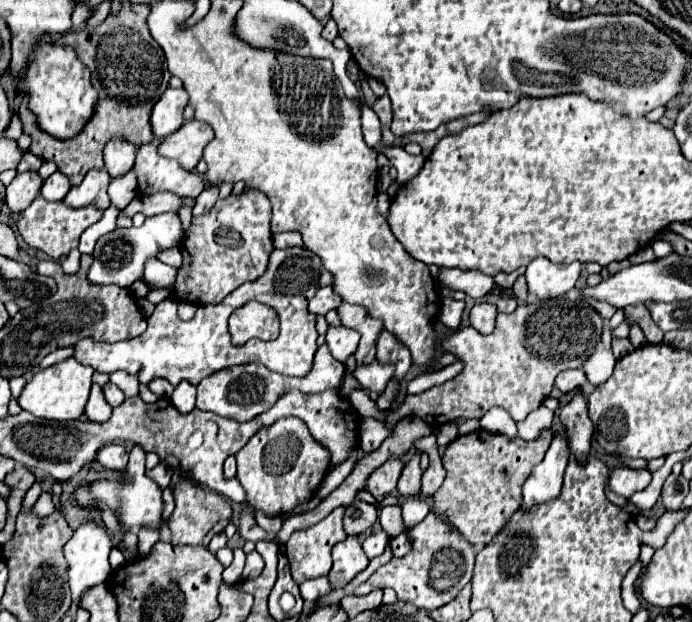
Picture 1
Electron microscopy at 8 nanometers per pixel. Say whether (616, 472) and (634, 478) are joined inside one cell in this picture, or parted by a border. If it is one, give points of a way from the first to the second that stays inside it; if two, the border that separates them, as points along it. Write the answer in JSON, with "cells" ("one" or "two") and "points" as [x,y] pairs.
{"cells":"one","points":[[625,473]]}

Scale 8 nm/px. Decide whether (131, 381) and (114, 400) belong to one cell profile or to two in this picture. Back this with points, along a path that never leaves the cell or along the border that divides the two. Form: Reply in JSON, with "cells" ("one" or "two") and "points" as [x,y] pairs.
{"cells":"two","points":[[110,380],[114,384],[117,384],[117,387],[121,389],[121,391],[125,394],[126,398]]}

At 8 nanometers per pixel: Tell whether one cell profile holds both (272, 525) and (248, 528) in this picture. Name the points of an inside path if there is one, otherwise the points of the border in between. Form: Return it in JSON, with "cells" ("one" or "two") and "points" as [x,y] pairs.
{"cells":"two","points":[[254,513],[257,525],[259,525],[261,529],[265,530],[267,537]]}

